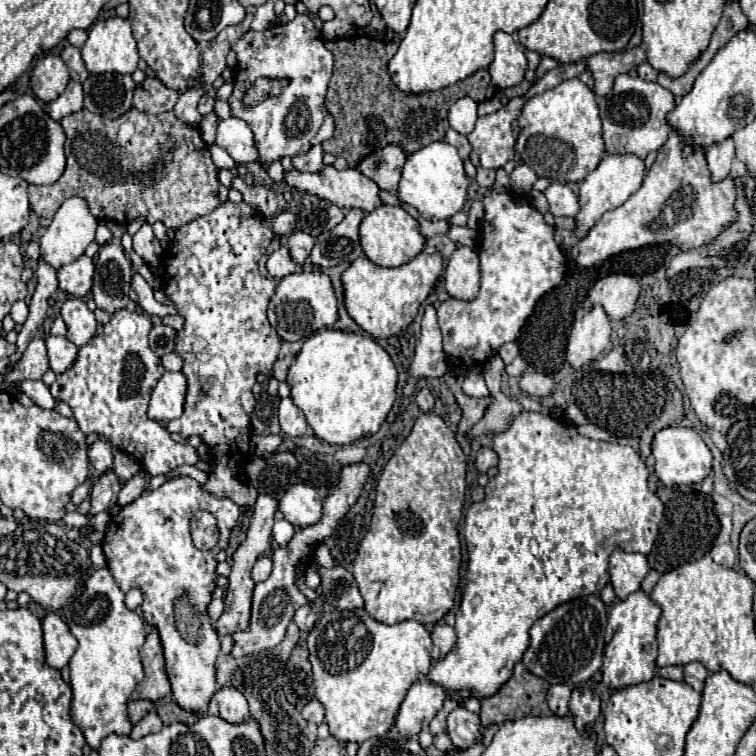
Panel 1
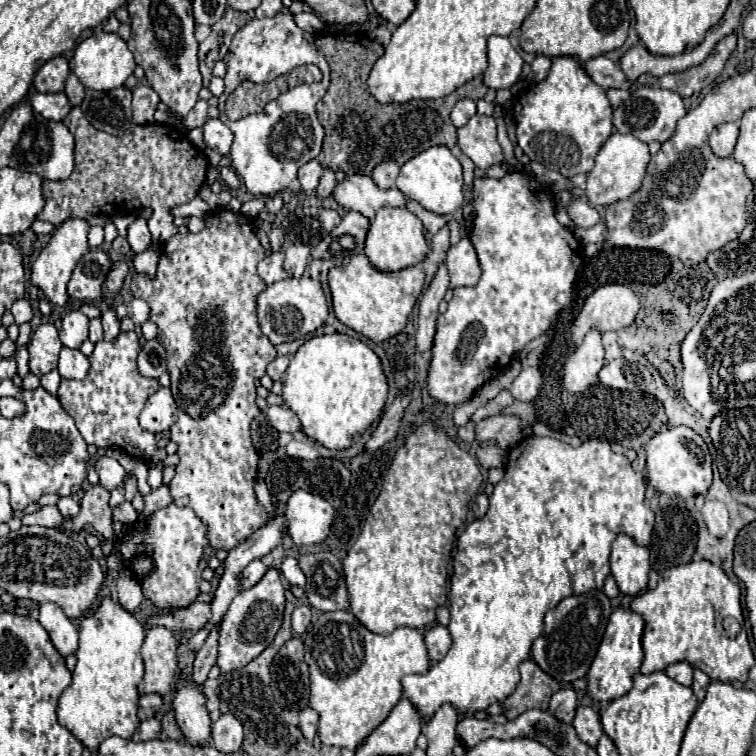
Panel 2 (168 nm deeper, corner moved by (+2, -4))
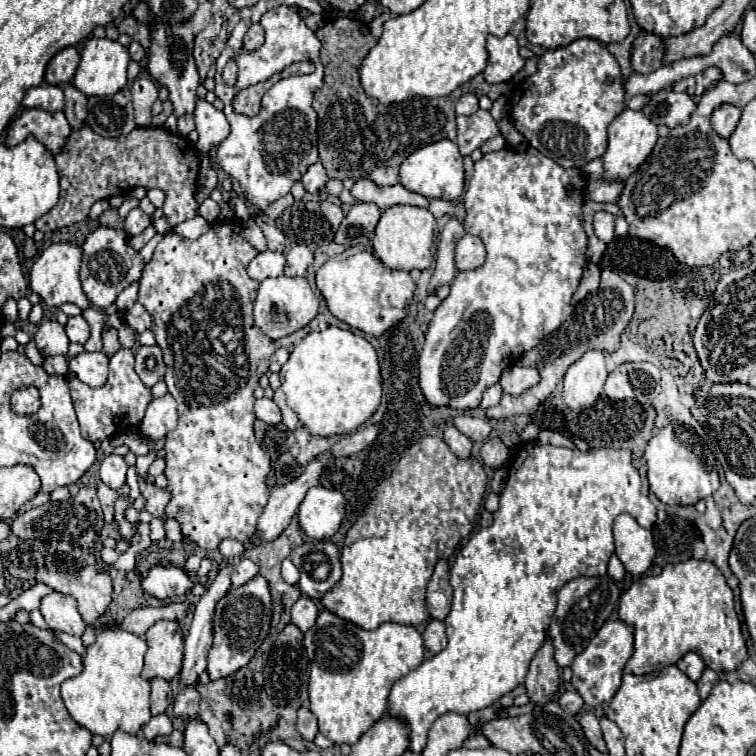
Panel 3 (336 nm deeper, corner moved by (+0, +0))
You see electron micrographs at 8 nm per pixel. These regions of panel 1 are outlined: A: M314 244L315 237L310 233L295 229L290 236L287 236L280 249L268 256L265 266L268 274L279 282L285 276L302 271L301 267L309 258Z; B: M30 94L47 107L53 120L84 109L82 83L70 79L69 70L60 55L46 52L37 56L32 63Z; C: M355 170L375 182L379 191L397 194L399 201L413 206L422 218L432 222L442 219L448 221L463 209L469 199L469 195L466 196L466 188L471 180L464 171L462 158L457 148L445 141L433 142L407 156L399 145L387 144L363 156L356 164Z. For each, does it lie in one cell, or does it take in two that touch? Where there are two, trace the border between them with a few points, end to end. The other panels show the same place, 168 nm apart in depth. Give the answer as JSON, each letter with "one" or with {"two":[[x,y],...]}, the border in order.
{"A":{"two":[[285,243],[289,255],[301,266]]},"B":{"two":[[70,79],[63,90],[45,105]]},"C":{"two":[[406,156],[400,175],[396,193]]}}

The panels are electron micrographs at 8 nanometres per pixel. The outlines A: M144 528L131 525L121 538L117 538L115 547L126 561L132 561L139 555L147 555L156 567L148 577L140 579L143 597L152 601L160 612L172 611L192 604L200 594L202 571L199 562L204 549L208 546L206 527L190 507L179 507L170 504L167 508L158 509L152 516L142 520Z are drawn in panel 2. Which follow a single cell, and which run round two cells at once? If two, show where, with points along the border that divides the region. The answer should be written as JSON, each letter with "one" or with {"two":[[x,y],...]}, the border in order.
{"A":"one"}

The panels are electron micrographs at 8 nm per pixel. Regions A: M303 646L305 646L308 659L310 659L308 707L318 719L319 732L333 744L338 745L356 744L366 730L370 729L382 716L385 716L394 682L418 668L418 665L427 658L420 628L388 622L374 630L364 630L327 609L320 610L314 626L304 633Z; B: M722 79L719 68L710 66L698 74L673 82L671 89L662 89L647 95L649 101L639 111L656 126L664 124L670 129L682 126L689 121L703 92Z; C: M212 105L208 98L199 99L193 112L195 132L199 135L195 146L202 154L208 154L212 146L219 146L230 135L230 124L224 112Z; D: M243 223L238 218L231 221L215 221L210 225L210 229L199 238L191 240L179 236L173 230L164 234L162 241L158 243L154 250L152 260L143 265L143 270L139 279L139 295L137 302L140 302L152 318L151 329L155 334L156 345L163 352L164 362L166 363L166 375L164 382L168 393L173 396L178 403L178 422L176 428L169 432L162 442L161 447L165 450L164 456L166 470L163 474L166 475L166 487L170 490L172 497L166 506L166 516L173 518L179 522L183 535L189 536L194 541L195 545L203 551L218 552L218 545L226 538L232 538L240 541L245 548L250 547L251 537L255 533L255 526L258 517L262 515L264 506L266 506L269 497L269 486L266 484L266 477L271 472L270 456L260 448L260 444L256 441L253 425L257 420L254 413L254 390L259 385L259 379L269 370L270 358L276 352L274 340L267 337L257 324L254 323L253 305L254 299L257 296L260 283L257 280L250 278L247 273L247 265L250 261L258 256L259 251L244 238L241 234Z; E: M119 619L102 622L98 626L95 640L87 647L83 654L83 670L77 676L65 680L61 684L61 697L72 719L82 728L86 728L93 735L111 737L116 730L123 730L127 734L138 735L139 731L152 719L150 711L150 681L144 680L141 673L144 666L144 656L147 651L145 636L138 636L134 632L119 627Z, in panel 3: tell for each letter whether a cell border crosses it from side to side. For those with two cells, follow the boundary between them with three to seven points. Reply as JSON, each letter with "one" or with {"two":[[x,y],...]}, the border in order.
{"A":"one","B":{"two":[[671,89],[683,91],[696,100]]},"C":"one","D":"one","E":"one"}

